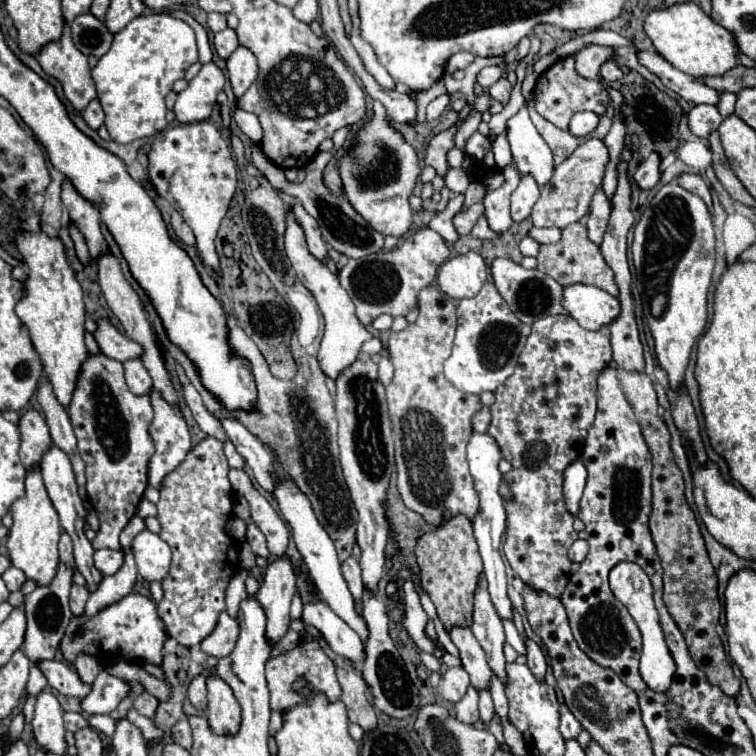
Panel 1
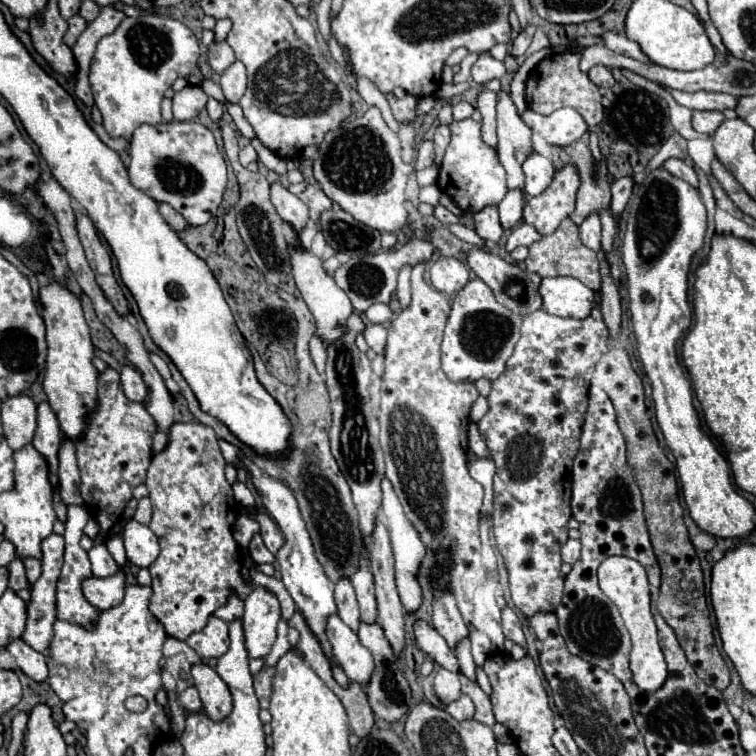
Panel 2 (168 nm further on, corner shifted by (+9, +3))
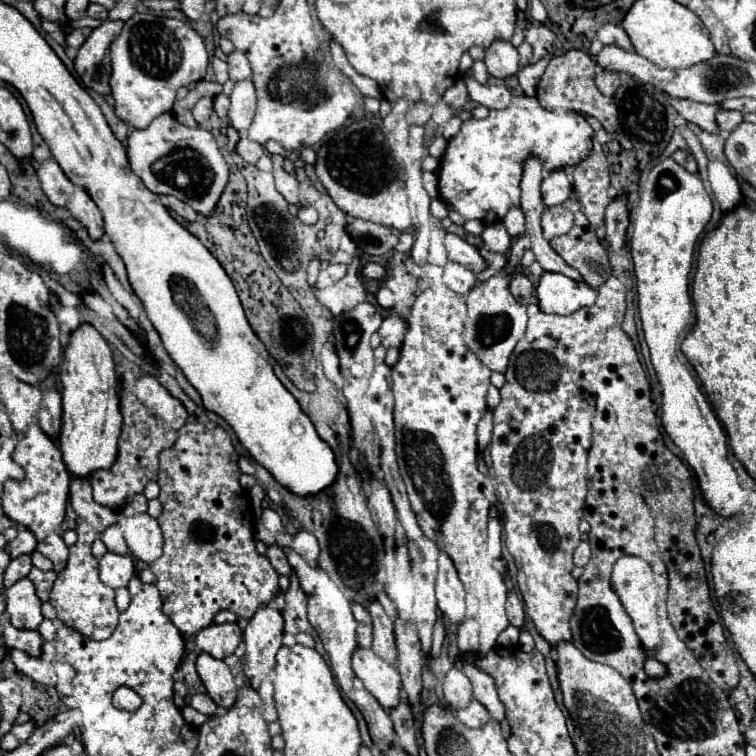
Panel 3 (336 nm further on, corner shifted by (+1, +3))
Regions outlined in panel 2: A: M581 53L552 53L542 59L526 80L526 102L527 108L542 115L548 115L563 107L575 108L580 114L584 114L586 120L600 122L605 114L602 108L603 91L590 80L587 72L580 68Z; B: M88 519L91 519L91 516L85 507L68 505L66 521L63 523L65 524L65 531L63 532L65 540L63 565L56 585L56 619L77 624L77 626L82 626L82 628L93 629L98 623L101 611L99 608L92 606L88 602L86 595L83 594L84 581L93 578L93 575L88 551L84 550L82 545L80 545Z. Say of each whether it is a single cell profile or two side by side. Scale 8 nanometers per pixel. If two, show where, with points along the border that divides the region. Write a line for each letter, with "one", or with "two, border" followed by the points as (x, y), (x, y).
A: one
B: one

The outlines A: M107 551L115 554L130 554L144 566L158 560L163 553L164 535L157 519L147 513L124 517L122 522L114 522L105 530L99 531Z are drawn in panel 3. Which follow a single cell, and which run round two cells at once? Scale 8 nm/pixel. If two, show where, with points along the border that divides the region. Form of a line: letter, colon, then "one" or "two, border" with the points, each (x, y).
A: two, border (122, 522), (123, 538), (130, 553)

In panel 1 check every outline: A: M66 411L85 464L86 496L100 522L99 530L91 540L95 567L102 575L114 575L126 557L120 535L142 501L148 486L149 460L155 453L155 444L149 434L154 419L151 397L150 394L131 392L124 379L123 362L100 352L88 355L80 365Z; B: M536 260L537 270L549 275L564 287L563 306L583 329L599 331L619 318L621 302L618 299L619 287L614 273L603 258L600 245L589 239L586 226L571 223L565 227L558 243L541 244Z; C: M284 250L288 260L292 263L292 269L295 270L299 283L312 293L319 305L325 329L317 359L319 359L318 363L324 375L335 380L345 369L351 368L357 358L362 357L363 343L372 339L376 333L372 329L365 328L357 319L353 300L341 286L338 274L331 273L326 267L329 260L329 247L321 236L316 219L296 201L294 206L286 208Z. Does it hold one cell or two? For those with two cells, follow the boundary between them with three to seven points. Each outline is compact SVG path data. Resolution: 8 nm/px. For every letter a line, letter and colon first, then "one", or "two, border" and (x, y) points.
A: two, border (94, 550), (104, 547), (121, 550)
B: two, border (564, 287), (576, 283), (593, 284), (617, 297)
C: two, border (293, 206), (292, 212), (305, 235), (309, 252), (325, 264)

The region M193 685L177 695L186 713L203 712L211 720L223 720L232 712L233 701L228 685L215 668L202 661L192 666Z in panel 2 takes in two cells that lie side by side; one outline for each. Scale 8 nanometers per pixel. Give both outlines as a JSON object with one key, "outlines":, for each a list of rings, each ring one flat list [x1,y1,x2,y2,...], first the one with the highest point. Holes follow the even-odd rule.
{"outlines":[[[205,661,194,664,191,669,193,685,202,700,202,712,214,721,226,718,233,707,232,696,226,682,220,678,215,668]],[[194,685,186,688,184,692,180,693,180,695,177,695,177,698,182,710,185,710,186,713,203,711,202,700,200,700,198,690,196,690]]]}

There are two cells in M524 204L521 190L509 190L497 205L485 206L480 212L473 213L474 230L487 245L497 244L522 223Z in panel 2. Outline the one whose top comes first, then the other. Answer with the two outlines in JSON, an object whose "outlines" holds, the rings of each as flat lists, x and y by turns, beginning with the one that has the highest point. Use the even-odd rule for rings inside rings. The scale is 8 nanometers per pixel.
{"outlines":[[[509,190,497,204,500,225,507,233,522,223,524,204,521,190]],[[497,205,485,206,480,212,473,213,473,220,475,221,474,230,487,245,497,244,507,234,500,225]]]}

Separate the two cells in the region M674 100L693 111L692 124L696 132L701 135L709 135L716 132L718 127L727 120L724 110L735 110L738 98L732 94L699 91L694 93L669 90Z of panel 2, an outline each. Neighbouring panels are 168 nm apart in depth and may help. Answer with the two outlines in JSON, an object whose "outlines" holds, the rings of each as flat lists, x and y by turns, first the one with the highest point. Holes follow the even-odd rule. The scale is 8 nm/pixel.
{"outlines":[[[669,90,674,100,692,111,720,111,735,110,738,98,732,94,699,91,694,93]],[[693,111,694,130,701,133,702,136,709,135,711,137,725,120,727,119,720,111]]]}

